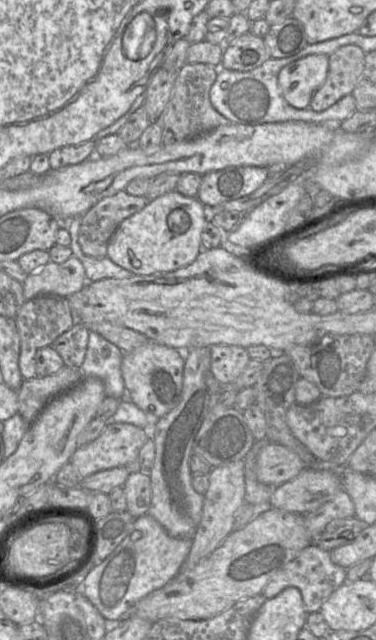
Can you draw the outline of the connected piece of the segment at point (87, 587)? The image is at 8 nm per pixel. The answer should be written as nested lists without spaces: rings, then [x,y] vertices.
[[[143,515],[135,520],[132,533],[89,572],[75,592],[83,594],[107,621],[118,622],[138,601],[178,574],[191,547],[192,539],[172,537],[154,517]]]

